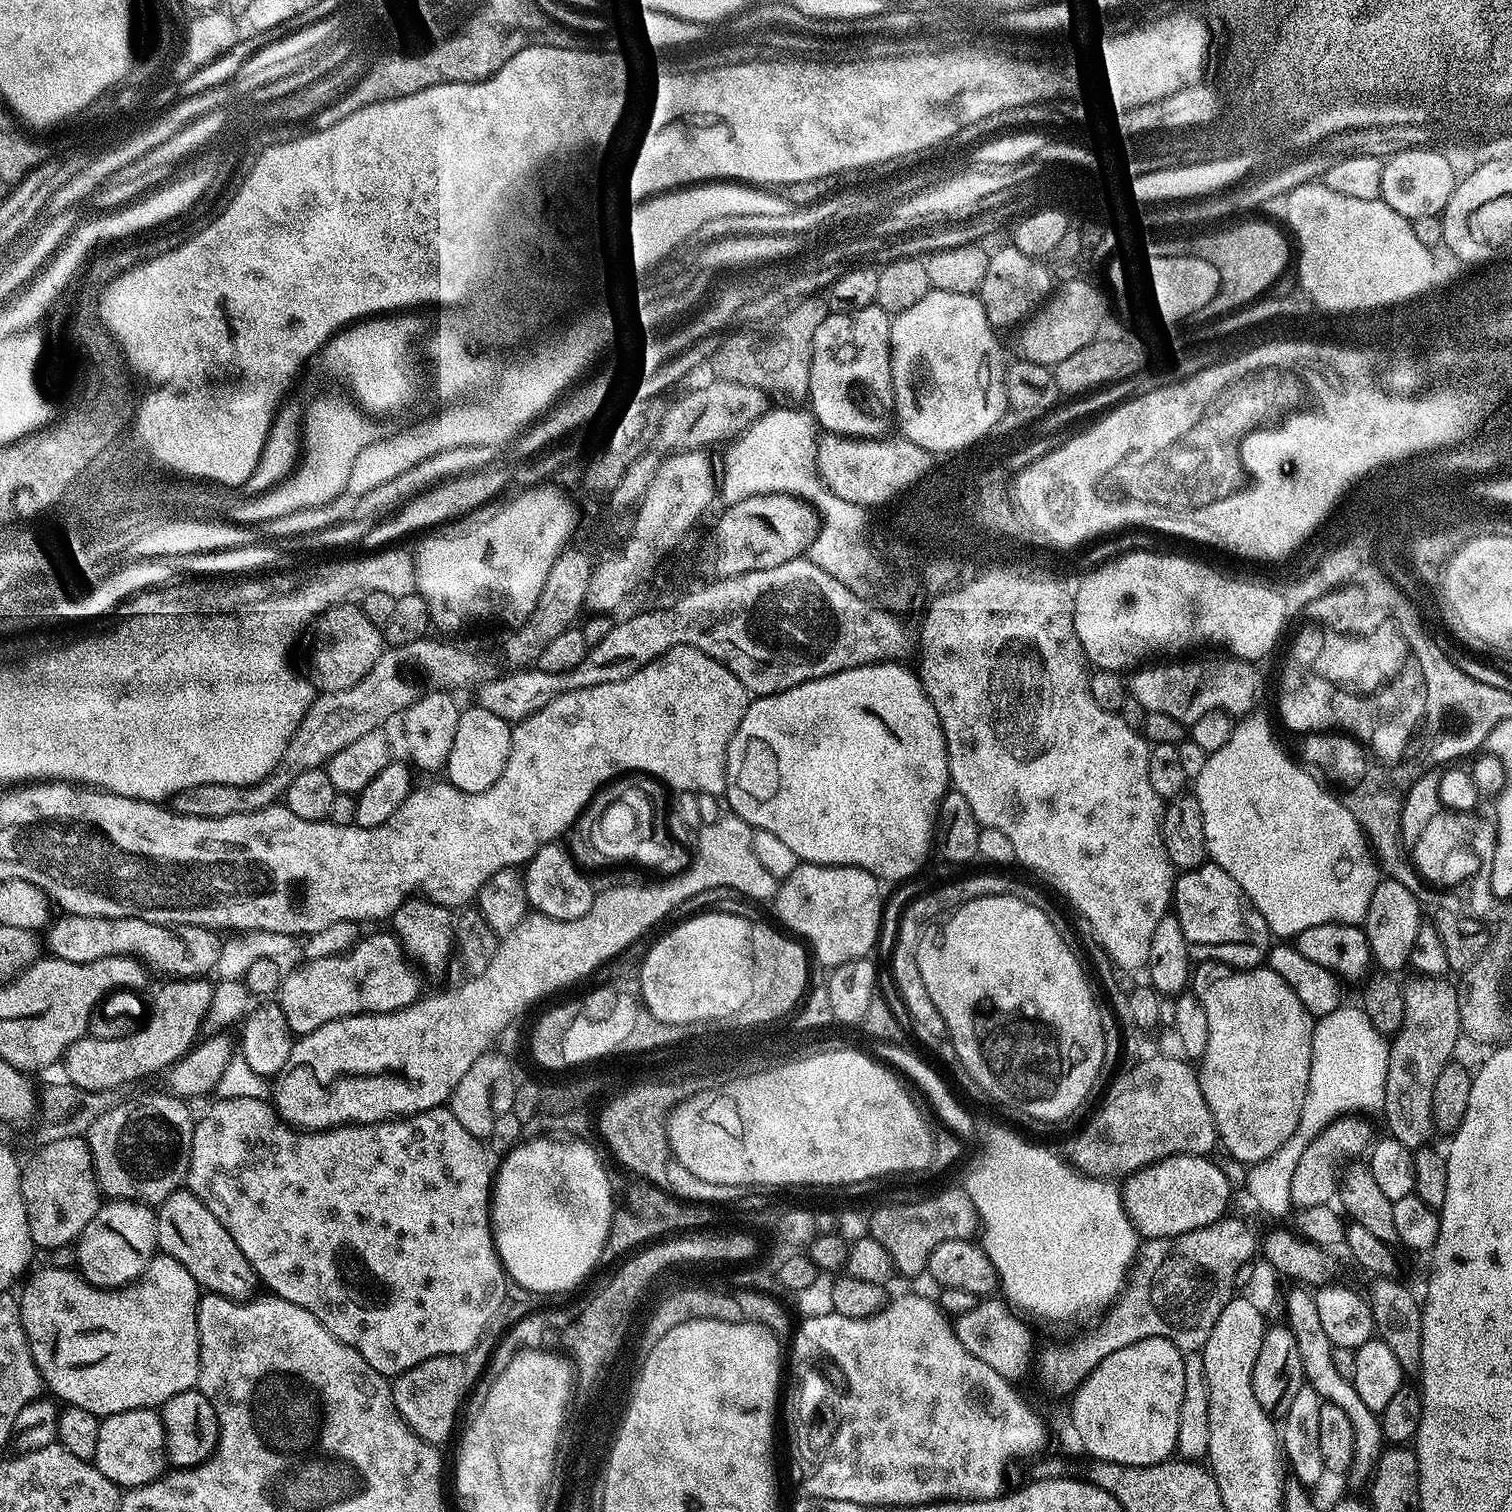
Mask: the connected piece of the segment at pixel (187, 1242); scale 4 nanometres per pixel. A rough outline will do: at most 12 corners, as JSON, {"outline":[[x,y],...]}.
{"outline":[[194,1193],[155,1209],[156,1246],[205,1293],[247,1302],[256,1271]]}

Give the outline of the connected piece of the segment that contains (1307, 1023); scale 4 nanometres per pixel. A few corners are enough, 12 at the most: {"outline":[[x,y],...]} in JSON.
{"outline":[[1267,966],[1191,973],[1219,1143],[1269,1158],[1302,1124],[1314,1017]]}

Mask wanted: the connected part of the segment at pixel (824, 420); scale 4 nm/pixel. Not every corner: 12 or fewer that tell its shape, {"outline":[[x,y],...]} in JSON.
{"outline":[[832,312],[806,397],[825,433],[880,438],[893,415],[890,316]]}

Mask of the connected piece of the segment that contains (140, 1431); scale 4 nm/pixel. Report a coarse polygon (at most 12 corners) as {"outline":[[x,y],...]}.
{"outline":[[159,1411],[103,1417],[94,1463],[124,1490],[166,1472]]}

